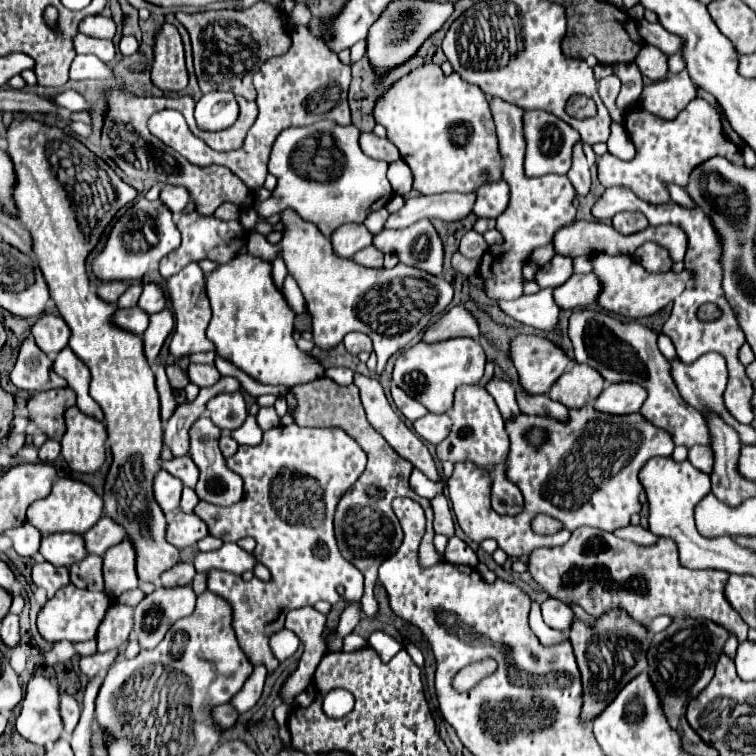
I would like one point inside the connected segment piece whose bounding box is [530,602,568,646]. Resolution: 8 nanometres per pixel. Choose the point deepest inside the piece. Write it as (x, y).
(548, 637)

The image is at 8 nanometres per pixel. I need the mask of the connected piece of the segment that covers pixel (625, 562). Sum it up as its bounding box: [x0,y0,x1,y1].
[526,526,748,644]

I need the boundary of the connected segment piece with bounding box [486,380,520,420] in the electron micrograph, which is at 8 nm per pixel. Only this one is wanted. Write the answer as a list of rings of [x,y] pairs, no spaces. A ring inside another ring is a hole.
[[[490,380],[486,390],[496,400],[504,420],[508,420],[510,416],[518,416],[520,414],[518,404],[516,404],[516,390],[508,382],[504,382],[504,380]]]

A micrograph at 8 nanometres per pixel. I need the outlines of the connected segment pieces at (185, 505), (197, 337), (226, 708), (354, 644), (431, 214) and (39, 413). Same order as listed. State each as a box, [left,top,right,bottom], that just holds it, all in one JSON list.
[[180,487,199,512],[166,264,214,360],[212,704,239,728],[344,634,366,652],[386,192,476,228],[28,388,76,438]]

